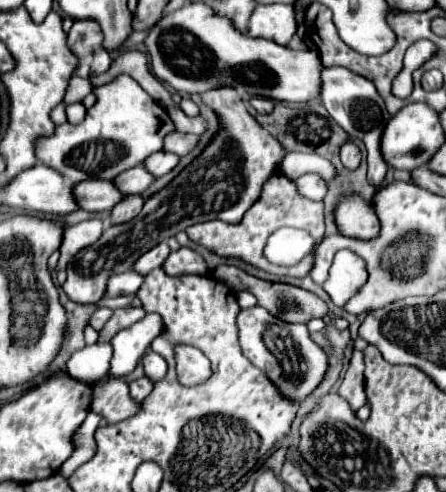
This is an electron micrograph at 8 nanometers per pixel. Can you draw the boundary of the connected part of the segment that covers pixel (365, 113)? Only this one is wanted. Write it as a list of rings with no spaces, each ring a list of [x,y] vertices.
[[[334,66],[334,68],[324,68],[322,70],[322,104],[328,110],[328,114],[336,120],[336,124],[340,124],[348,136],[358,138],[366,144],[368,150],[368,180],[374,186],[380,186],[384,176],[386,176],[386,162],[380,156],[380,136],[390,120],[390,114],[386,110],[386,104],[382,100],[382,96],[378,94],[376,86],[360,76],[354,74],[348,68],[342,66]]]

